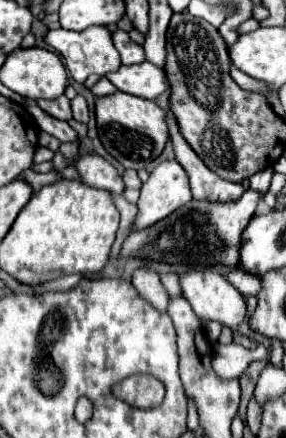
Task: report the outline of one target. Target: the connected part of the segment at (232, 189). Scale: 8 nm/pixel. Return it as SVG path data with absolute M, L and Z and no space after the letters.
M161 94L157 98L157 104L161 108L167 110L167 122L169 122L169 134L173 138L173 146L175 146L175 158L177 162L185 168L185 172L189 174L189 182L191 182L191 192L195 200L209 200L209 202L235 202L243 196L245 188L241 184L235 182L227 182L219 176L215 176L203 162L199 156L195 156L195 152L187 146L187 142L183 140L183 136L179 134L177 122L173 118L173 114L169 112L167 106L167 94Z

